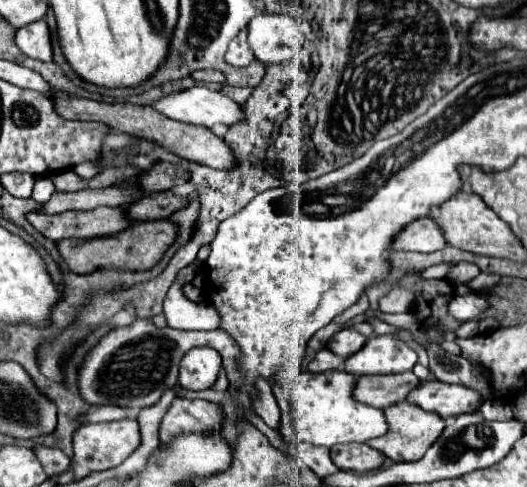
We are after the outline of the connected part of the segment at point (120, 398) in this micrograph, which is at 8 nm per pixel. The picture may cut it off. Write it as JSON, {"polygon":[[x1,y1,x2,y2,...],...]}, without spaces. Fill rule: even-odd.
{"polygon":[[150,317,136,319,128,327,116,327,106,333,98,345,94,345,82,365,78,367,78,391,80,397,90,405,116,405,124,409,140,411,144,407,156,405,168,389,178,383,178,367,182,357,194,347,214,347,222,359,226,375,232,377,232,385,246,391,250,395,252,409,266,421,268,427,278,429,280,425,280,409,272,395,270,383,264,377,256,377,254,383,248,383,242,365,240,365,240,349,238,343,228,337,224,329,214,331,180,331,172,327,158,329]]}

